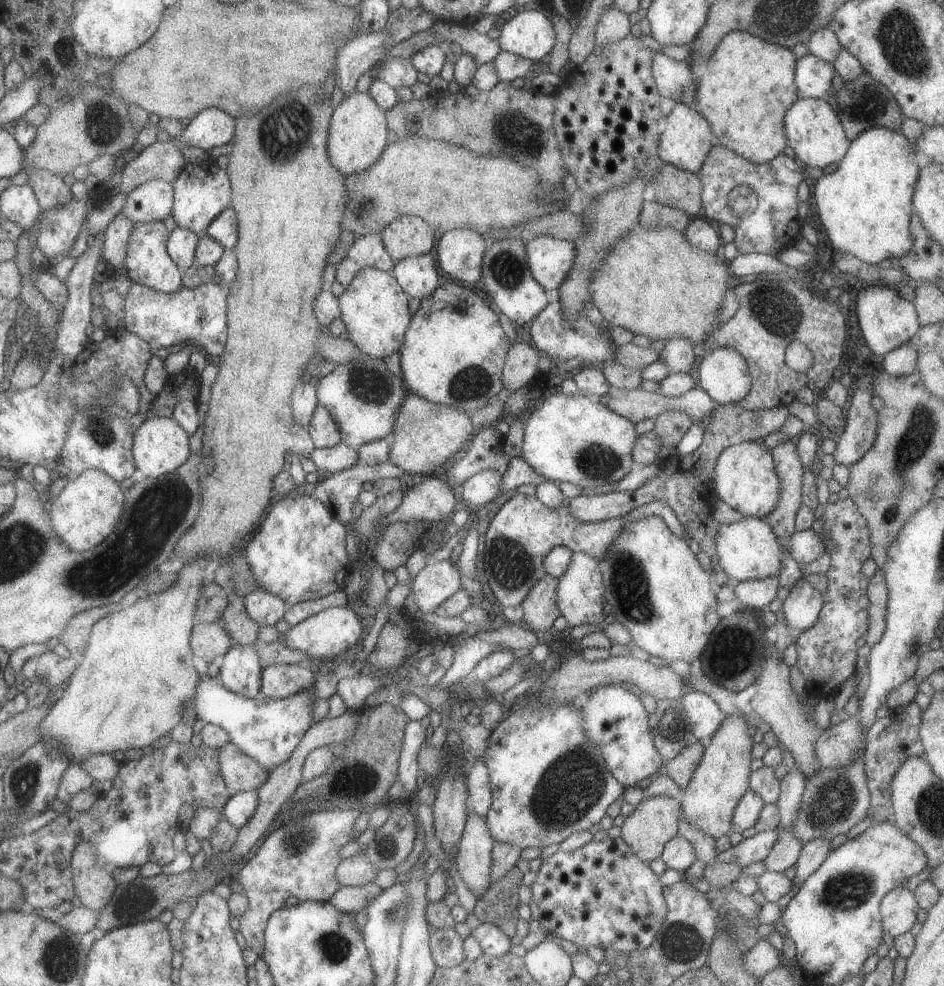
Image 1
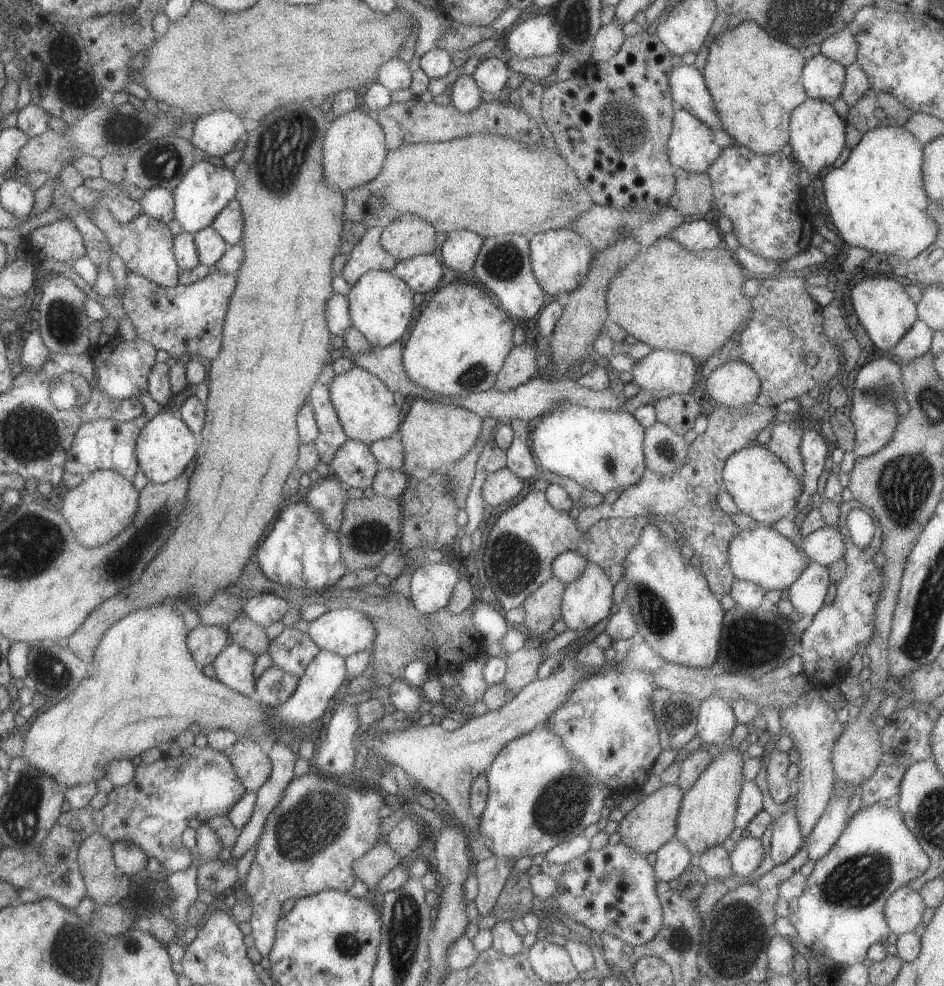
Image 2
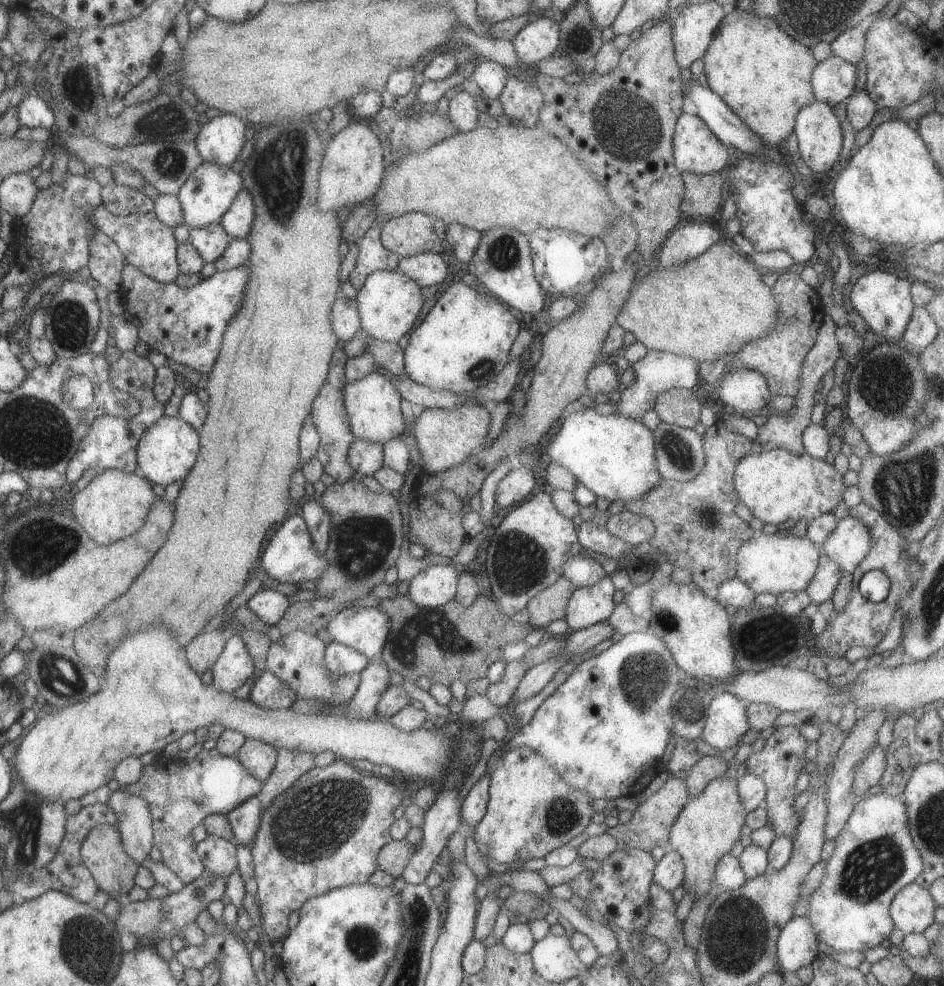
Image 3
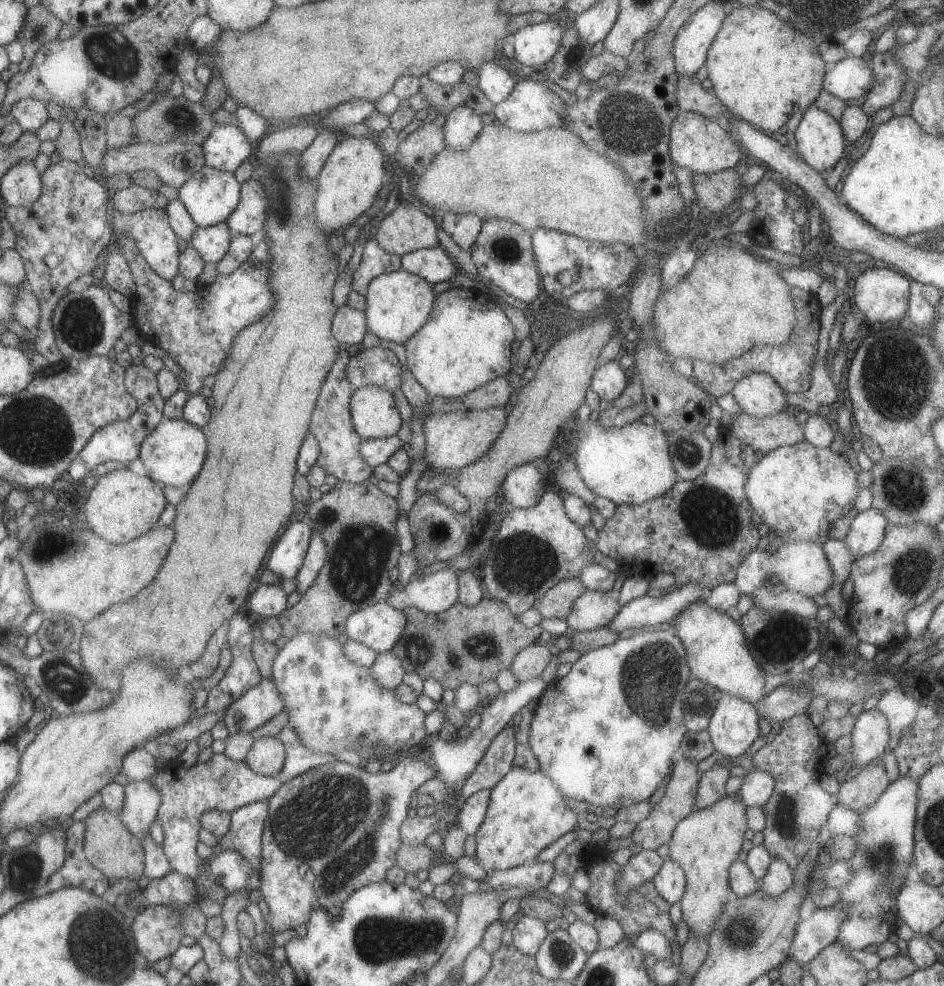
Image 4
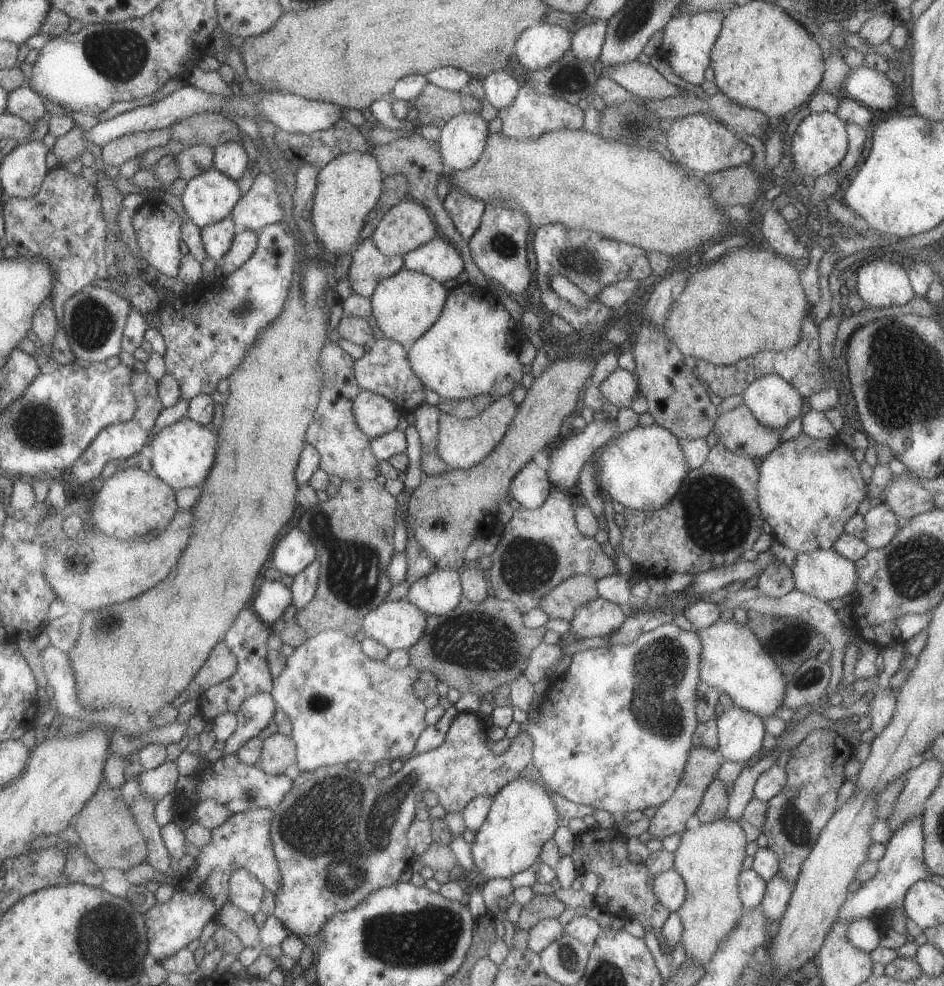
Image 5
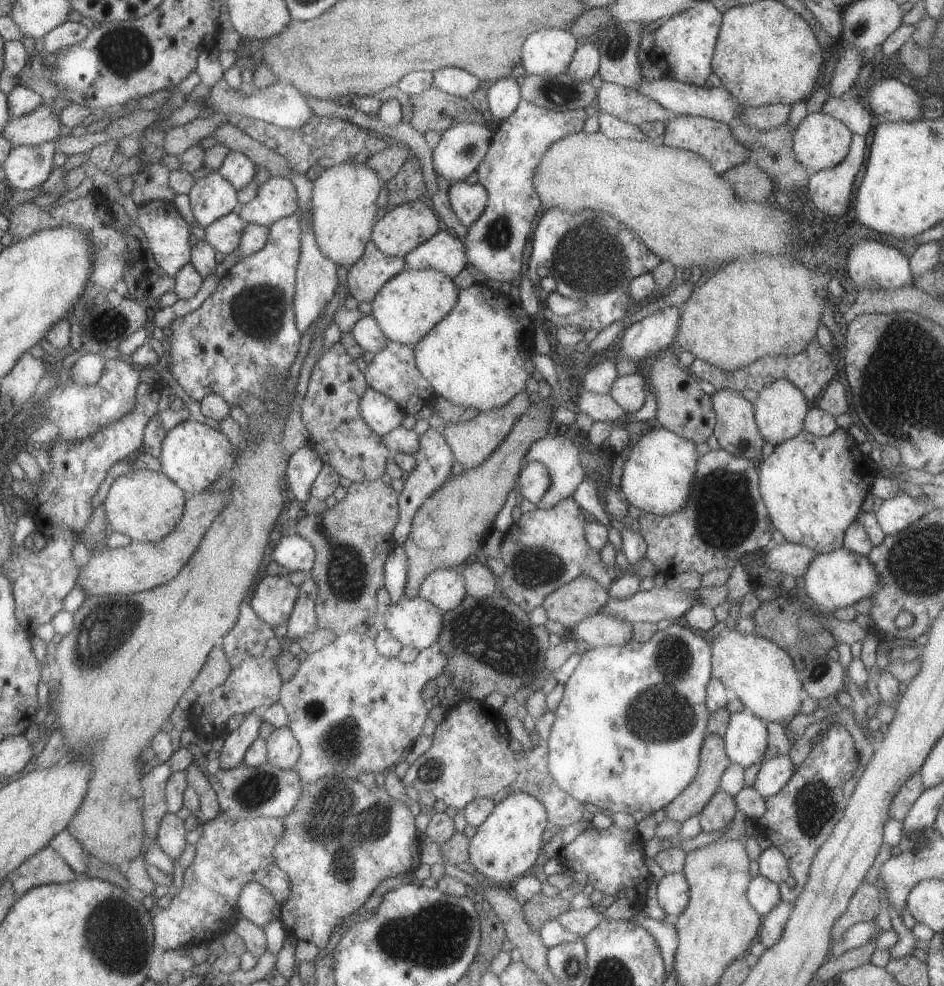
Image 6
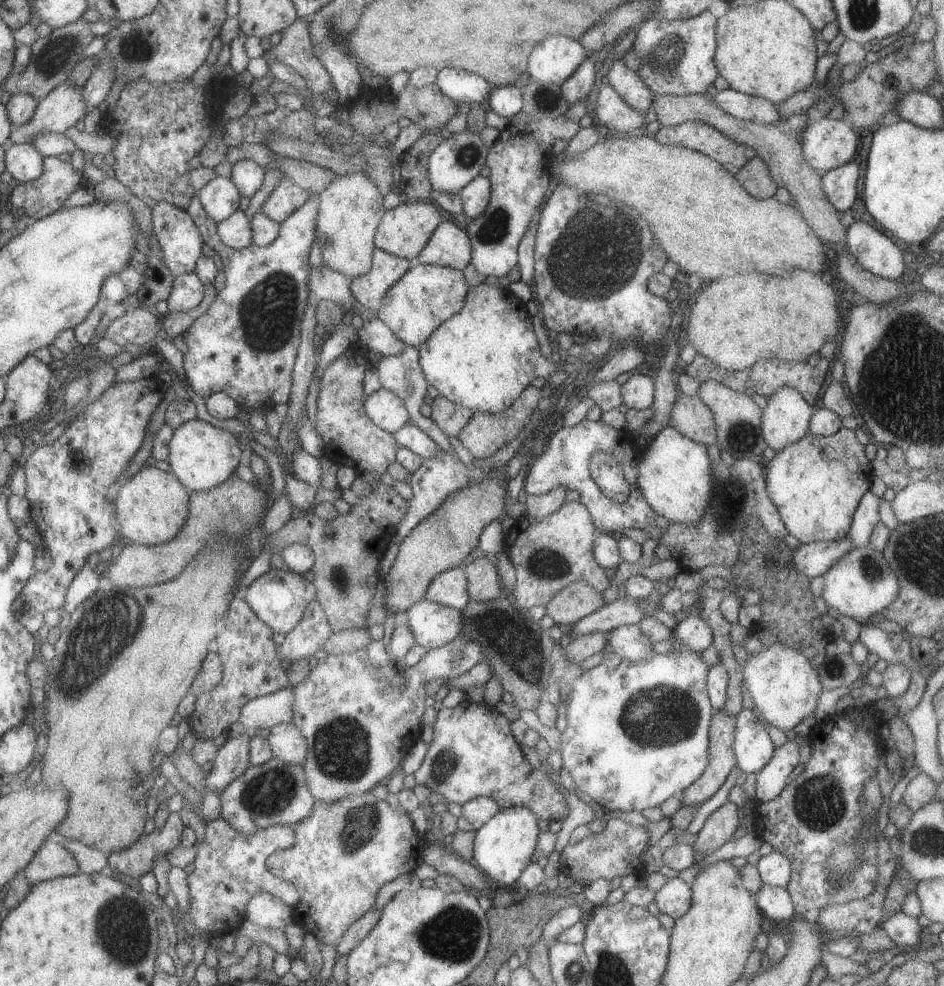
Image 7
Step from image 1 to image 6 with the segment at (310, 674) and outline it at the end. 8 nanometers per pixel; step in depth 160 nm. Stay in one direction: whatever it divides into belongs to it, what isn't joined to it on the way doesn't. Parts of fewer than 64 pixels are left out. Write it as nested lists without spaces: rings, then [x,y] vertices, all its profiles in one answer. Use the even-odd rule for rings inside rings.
[[[258,710],[251,711],[250,713],[245,714],[243,722],[241,722],[241,724],[235,728],[235,730],[229,730],[229,735],[225,738],[223,745],[219,751],[219,768],[223,770],[229,770],[242,763],[244,752],[257,738],[257,728],[260,723],[261,720],[258,718]]]

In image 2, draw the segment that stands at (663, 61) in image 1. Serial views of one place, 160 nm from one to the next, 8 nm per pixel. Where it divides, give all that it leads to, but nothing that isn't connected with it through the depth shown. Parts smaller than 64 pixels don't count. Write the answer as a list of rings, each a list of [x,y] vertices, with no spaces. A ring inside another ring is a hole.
[[[680,64],[673,67],[668,74],[668,85],[674,102],[706,124],[721,138],[723,135],[722,124],[702,74],[693,65]]]

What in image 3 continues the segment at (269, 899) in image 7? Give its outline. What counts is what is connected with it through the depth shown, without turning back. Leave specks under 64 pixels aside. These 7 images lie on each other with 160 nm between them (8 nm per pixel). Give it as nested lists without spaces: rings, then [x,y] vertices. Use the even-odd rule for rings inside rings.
[[[208,835],[204,841],[194,846],[205,870],[227,880],[235,872],[238,862],[235,856],[235,846],[228,840]]]

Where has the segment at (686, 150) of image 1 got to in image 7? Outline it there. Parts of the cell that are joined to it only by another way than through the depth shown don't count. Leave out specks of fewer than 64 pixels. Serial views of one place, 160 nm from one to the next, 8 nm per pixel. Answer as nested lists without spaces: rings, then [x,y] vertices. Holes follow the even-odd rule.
[[[685,121],[674,127],[661,125],[653,138],[662,145],[685,147],[703,153],[732,175],[736,175],[749,159],[756,156],[751,147],[731,140],[701,121]]]

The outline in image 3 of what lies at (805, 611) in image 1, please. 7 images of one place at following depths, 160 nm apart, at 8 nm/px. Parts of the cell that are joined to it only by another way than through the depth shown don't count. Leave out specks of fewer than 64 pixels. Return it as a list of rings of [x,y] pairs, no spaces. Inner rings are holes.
[[[821,552],[817,570],[805,588],[811,602],[817,602],[820,605],[822,602],[829,601],[837,582],[841,580],[842,571],[837,563],[831,561],[828,556],[825,556],[825,553]]]

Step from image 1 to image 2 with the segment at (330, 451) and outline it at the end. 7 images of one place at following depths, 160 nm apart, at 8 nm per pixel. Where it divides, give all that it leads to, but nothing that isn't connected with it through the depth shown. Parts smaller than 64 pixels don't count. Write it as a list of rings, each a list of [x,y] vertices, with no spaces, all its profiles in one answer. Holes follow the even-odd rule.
[[[347,439],[333,455],[329,465],[330,475],[339,478],[348,490],[364,490],[372,486],[372,480],[379,469],[368,444]]]

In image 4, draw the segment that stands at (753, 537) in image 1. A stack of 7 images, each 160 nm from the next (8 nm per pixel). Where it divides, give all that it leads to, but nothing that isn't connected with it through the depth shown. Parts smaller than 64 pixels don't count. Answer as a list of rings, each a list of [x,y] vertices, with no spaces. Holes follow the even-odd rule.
[[[805,541],[781,543],[773,554],[767,553],[766,550],[752,550],[744,556],[737,568],[733,584],[740,594],[749,594],[754,588],[759,588],[767,577],[777,577],[787,591],[792,590],[806,597],[824,594],[834,580],[822,545]]]

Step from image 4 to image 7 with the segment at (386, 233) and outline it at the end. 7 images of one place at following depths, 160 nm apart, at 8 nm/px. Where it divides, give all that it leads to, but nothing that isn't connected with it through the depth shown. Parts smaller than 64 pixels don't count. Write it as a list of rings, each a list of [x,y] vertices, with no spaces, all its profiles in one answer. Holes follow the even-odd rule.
[[[404,201],[384,211],[375,231],[374,246],[414,263],[441,221],[441,213],[429,201]]]

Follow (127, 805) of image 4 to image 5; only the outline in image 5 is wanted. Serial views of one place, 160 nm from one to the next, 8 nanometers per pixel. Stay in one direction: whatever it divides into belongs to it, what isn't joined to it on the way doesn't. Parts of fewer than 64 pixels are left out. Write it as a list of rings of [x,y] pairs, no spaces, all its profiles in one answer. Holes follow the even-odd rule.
[[[169,760],[163,761],[156,769],[141,771],[139,776],[142,793],[156,802],[167,793],[175,791],[175,782],[179,778],[176,762]]]

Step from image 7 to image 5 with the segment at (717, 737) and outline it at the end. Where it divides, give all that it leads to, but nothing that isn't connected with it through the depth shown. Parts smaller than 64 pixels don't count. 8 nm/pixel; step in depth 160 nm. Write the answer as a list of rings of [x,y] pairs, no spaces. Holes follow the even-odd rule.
[[[696,746],[689,751],[689,756],[677,788],[671,793],[669,800],[657,807],[654,816],[649,819],[650,825],[647,831],[651,834],[651,838],[662,840],[669,834],[682,833],[686,830],[685,822],[697,810],[703,793],[715,778],[716,770],[720,767],[721,762],[723,762],[723,758],[717,753],[717,750],[711,750],[706,746]]]

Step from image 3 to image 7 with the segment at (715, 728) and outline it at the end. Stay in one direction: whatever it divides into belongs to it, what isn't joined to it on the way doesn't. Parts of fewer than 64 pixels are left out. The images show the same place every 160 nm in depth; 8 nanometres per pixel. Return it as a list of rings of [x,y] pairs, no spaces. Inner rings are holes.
[[[742,708],[736,714],[732,744],[736,766],[745,774],[756,775],[771,758],[774,747],[767,729],[759,723],[754,712]]]

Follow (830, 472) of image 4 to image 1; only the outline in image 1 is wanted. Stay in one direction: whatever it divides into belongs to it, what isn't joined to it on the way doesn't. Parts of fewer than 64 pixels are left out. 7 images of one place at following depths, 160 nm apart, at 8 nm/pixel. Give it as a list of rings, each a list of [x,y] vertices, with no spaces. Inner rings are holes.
[[[745,441],[724,448],[716,458],[713,474],[715,494],[744,516],[764,519],[778,503],[780,482],[774,471],[772,454],[761,441]]]

